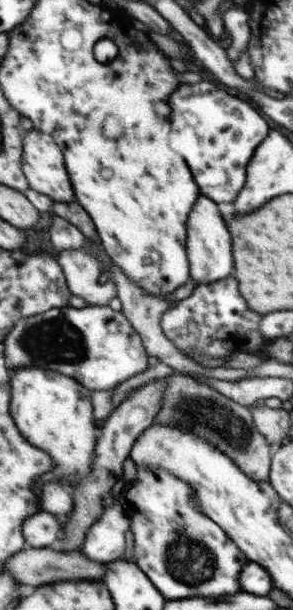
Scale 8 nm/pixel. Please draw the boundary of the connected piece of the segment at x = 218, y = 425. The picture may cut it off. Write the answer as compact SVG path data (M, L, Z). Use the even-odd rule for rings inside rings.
M184 373L166 376L165 393L152 425L174 425L188 429L225 452L246 476L269 482L273 446L256 430L251 409L226 398L203 380Z

